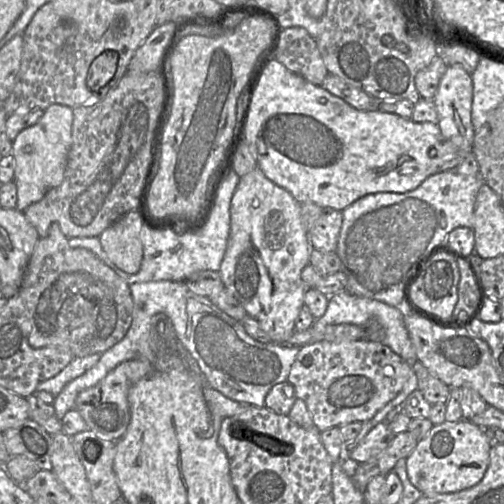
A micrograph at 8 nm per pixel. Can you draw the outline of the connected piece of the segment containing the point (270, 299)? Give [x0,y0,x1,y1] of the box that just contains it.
[219,166,312,343]

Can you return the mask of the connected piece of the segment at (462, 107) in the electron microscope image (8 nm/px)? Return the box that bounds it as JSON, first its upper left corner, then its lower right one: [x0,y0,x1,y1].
[433,66,474,151]

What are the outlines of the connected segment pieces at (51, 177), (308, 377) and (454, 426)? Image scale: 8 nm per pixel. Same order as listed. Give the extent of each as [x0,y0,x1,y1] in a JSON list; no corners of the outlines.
[[12,104,73,212],[287,340,412,432],[405,420,493,495]]

